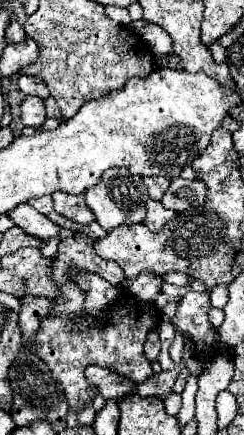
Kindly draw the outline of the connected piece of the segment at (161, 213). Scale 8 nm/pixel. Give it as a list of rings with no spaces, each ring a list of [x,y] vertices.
[[[148,200],[148,202],[146,202],[146,210],[148,210],[148,214],[146,214],[144,224],[148,226],[150,232],[162,230],[162,226],[174,218],[174,212],[172,212],[172,210],[166,210],[166,208],[164,208],[160,202],[156,202],[156,200]]]

